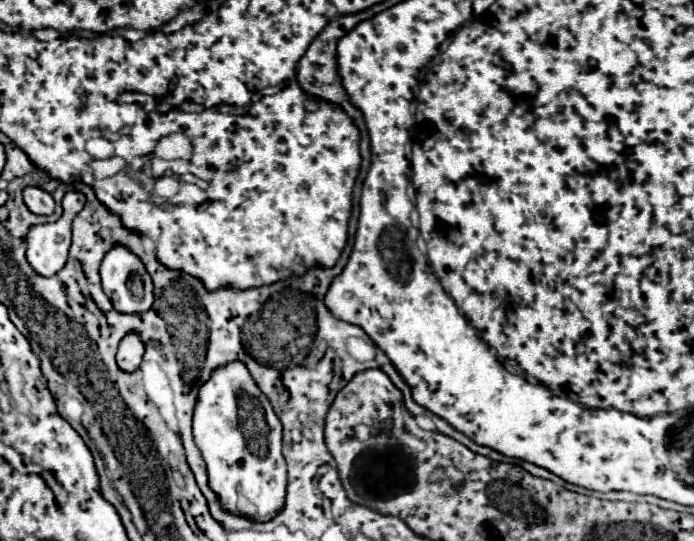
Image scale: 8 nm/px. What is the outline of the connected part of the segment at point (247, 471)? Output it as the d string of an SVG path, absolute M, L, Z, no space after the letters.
M231 362L217 368L209 382L199 388L199 400L193 416L193 436L195 444L203 454L209 472L209 488L219 496L223 510L237 514L239 498L247 498L257 508L257 522L273 520L285 506L285 486L287 486L287 464L281 454L281 420L273 412L267 396L257 388L249 370L241 362Z

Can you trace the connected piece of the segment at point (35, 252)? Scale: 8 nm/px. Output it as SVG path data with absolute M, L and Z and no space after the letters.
M63 210L61 218L53 224L33 226L27 236L27 262L39 276L55 276L67 262L71 246L71 222L75 212Z

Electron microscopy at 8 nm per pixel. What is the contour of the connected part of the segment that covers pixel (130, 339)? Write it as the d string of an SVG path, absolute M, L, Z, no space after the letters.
M127 334L121 344L119 344L119 350L117 350L117 366L123 370L123 372L135 372L141 364L141 358L143 358L143 342L139 340L137 334Z

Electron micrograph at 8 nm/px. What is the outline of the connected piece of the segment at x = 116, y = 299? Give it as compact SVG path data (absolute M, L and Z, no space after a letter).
M115 246L113 250L109 250L105 254L103 264L101 264L101 284L103 284L103 292L111 300L113 308L121 314L143 314L153 304L151 276L147 274L141 260L123 246Z

